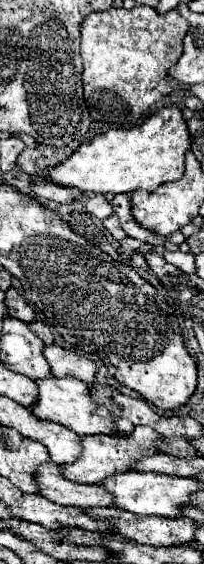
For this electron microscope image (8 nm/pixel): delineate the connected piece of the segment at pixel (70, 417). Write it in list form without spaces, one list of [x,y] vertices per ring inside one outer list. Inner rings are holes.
[[[48,377],[48,379],[38,379],[38,401],[32,407],[34,415],[38,419],[46,419],[46,421],[54,421],[60,423],[64,427],[68,427],[70,431],[78,433],[80,437],[84,435],[130,435],[130,431],[134,431],[134,425],[128,419],[120,419],[114,417],[110,411],[106,411],[106,407],[94,403],[92,395],[90,395],[90,385],[82,383],[80,379],[74,377]]]

